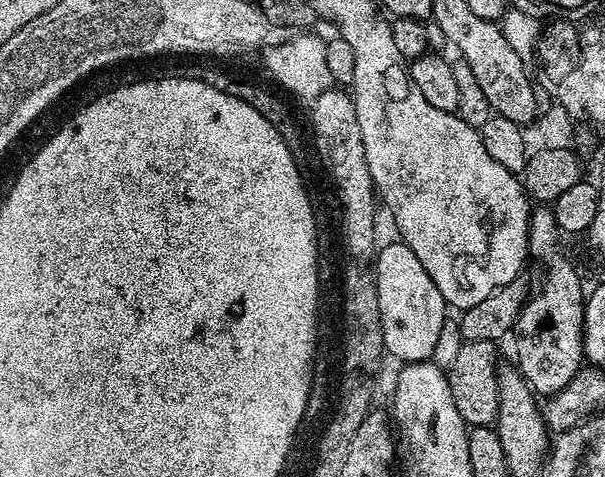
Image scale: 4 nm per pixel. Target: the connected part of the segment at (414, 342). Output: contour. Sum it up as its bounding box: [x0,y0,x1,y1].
[371,239,447,363]

